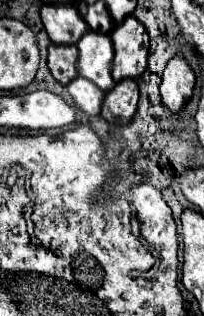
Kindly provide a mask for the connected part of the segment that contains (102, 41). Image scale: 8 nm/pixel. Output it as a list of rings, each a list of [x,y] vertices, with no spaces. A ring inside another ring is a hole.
[[[85,33],[79,43],[79,59],[77,59],[77,73],[89,81],[93,81],[99,89],[109,91],[113,87],[111,77],[111,39],[103,33]]]

